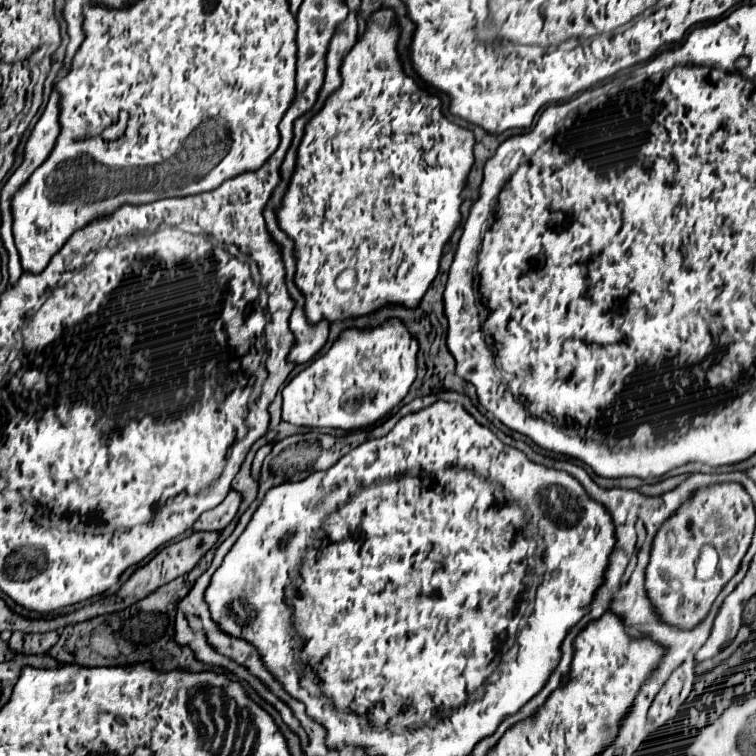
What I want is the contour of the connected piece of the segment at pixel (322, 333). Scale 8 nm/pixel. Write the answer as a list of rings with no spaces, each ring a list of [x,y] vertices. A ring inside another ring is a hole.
[[[296,294],[296,296],[290,296],[290,298],[294,300],[294,308],[292,308],[288,326],[294,334],[294,346],[288,354],[288,360],[294,362],[294,364],[304,364],[310,358],[314,358],[322,350],[322,346],[326,344],[328,324],[322,320],[316,326],[310,326],[306,322],[306,316],[304,316],[304,310],[302,310],[304,296]]]

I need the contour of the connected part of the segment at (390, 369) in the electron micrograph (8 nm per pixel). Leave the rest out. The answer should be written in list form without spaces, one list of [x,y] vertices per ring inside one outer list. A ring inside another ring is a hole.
[[[388,320],[374,330],[344,330],[324,356],[316,358],[286,384],[286,388],[282,390],[282,420],[294,426],[340,430],[366,428],[376,424],[408,394],[416,378],[416,352],[418,342],[400,320]]]

